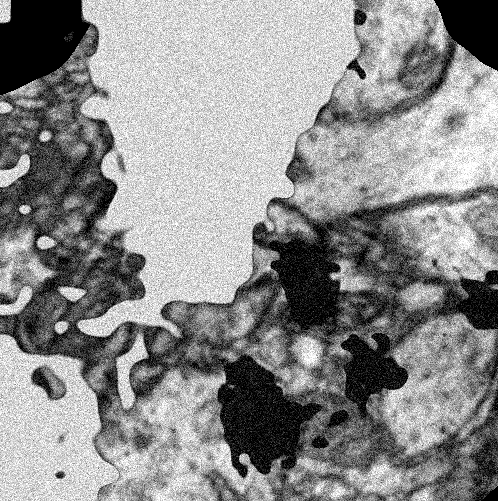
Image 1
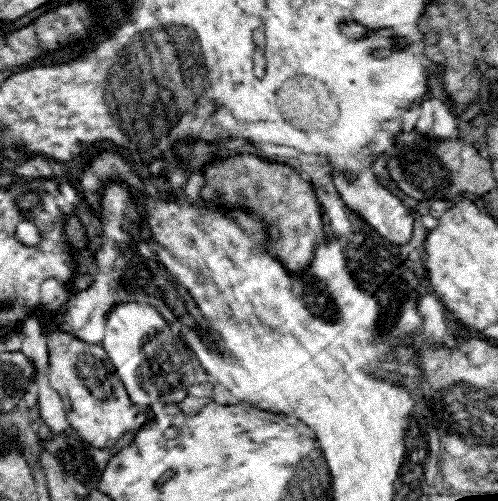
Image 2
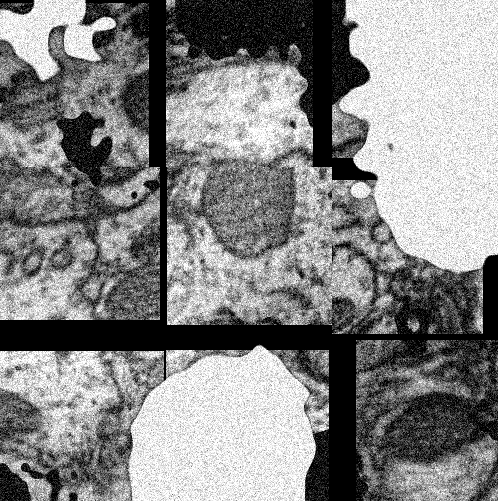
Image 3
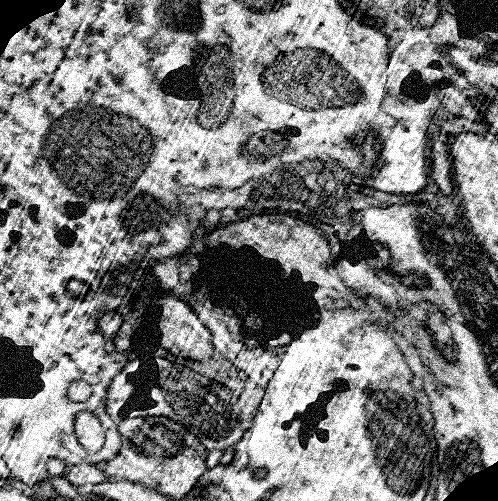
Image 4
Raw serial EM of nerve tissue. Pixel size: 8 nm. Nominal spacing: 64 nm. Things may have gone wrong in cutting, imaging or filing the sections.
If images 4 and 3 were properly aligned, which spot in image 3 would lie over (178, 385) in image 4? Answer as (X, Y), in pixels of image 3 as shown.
(335, 315)

